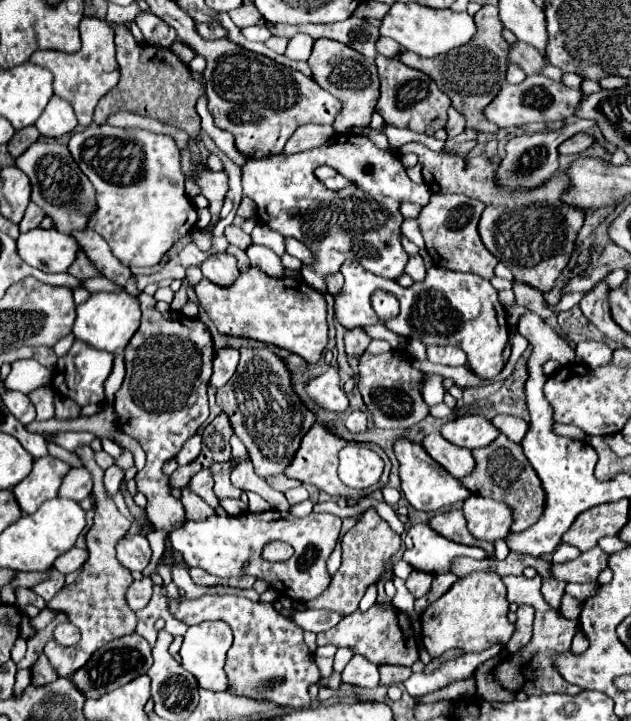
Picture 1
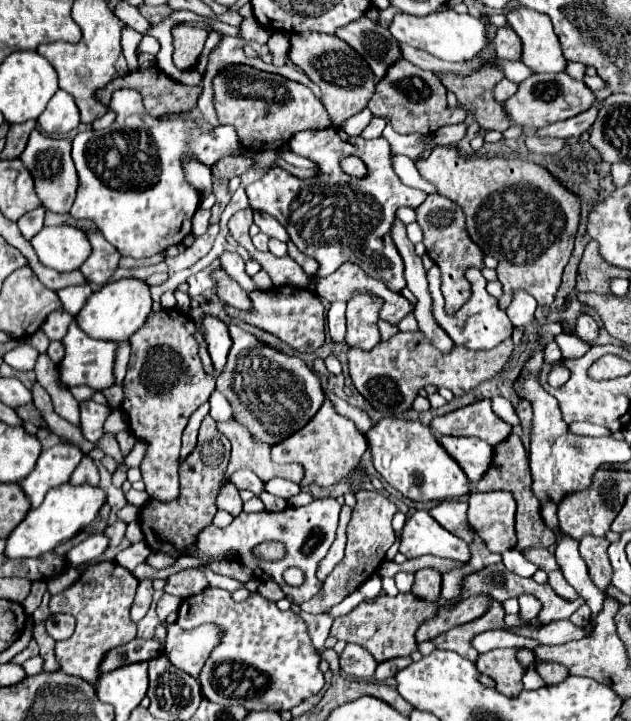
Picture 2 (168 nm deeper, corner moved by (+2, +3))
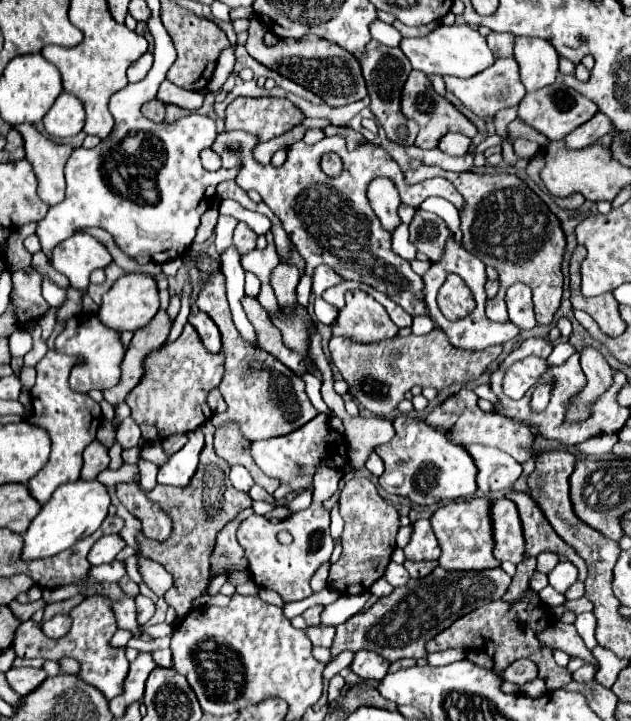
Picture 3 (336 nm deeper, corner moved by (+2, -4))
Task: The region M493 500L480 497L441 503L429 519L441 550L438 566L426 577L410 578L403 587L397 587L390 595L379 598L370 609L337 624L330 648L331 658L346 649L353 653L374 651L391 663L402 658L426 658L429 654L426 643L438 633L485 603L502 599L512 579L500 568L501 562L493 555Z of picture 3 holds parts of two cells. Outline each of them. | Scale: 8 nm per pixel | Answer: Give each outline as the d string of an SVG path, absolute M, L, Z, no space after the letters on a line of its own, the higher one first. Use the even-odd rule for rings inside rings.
M480 497L444 501L429 521L441 550L438 566L446 571L485 570L499 567L501 562L493 555L494 537L491 522L492 498Z
M436 566L434 571L430 572L426 577L410 578L403 587L397 587L390 595L379 598L370 609L355 614L345 623L337 624L335 626L335 637L330 648L331 658L335 658L346 649L353 651L353 653L361 650L374 651L382 655L382 658L391 661L391 663L395 663L402 658L417 660L423 657L426 658L429 654L425 648L428 641L450 627L460 617L475 611L478 607L489 603L489 601L502 599L511 581L512 579L500 566L493 569L468 571L446 571L444 568Z

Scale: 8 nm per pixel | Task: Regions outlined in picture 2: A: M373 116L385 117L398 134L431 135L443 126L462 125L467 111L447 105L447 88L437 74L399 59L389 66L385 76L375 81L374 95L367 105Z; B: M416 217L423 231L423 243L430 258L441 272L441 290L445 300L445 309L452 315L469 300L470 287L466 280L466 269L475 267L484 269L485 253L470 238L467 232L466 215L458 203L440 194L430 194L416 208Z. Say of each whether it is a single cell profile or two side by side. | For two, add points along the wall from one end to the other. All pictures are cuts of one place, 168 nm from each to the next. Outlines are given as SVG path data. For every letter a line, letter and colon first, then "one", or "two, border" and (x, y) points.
A: one
B: one

